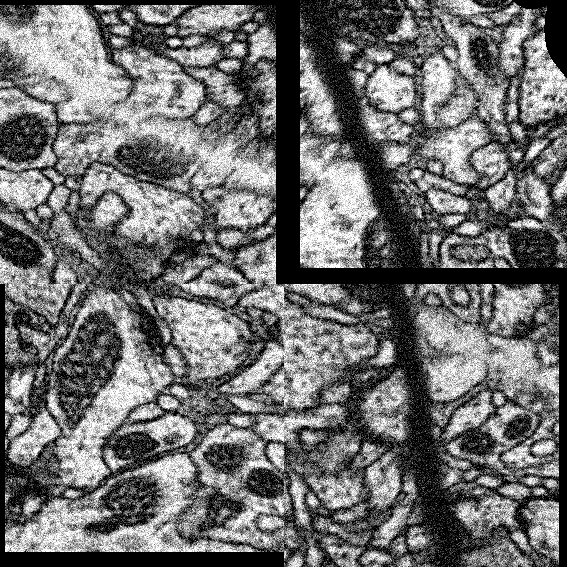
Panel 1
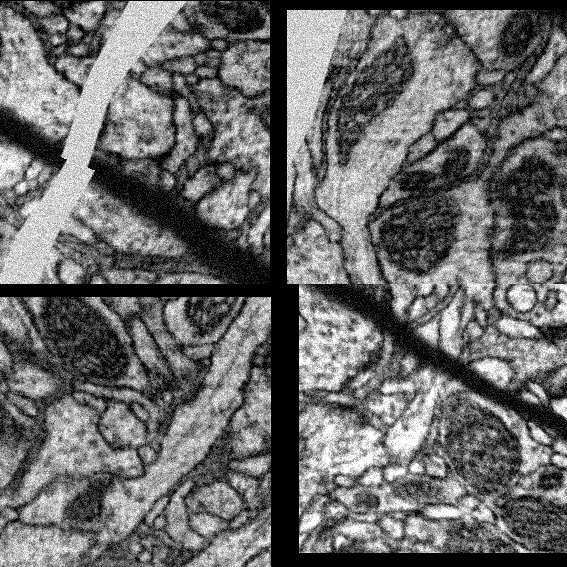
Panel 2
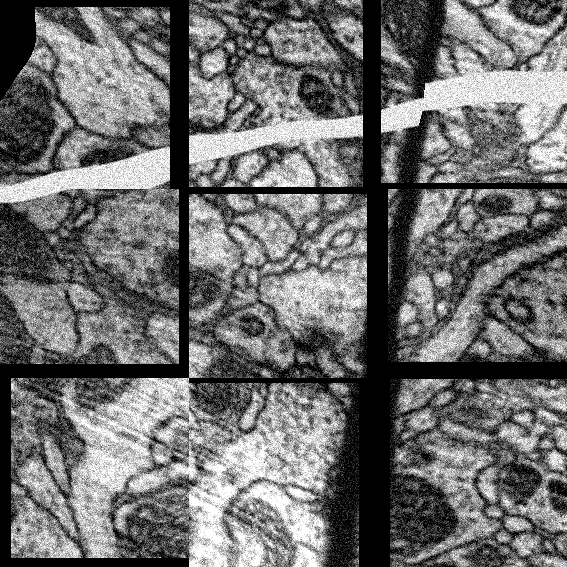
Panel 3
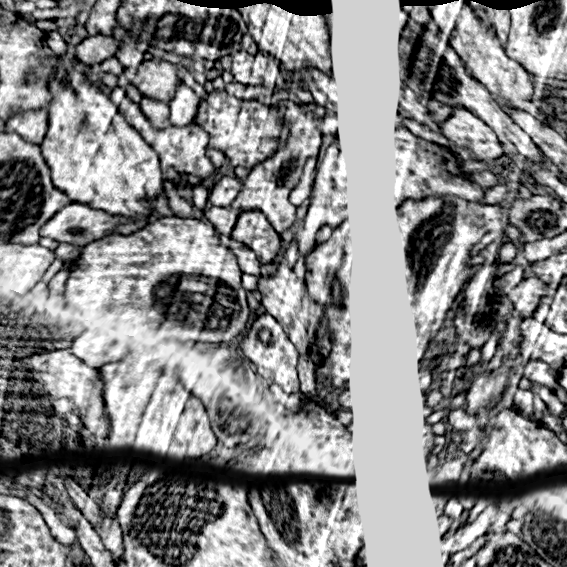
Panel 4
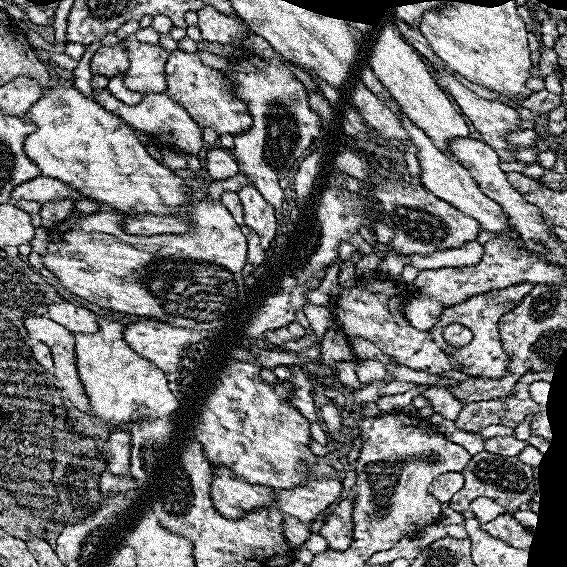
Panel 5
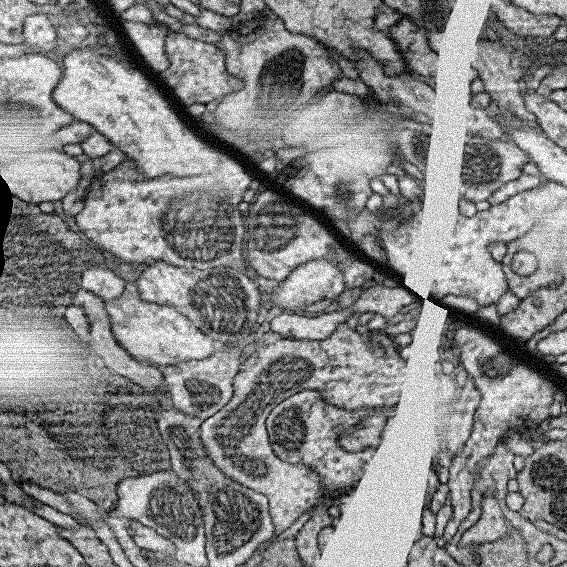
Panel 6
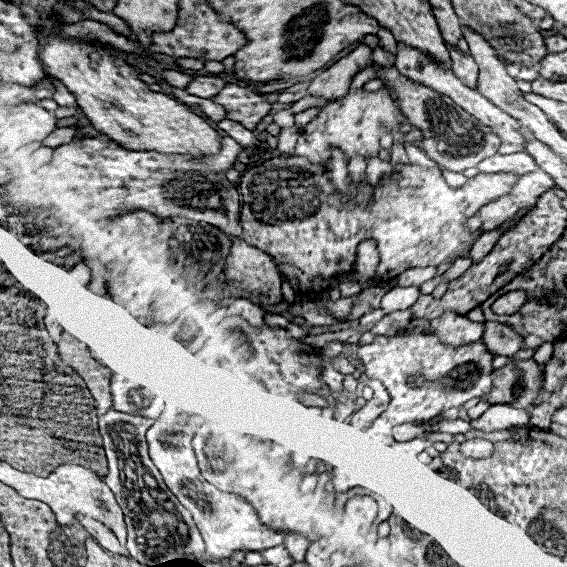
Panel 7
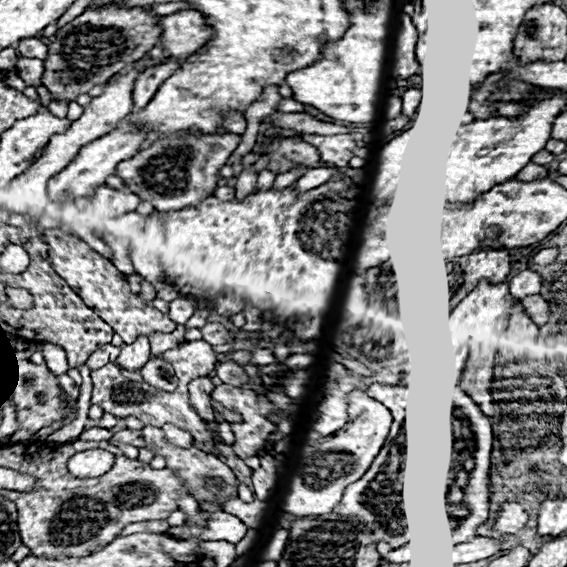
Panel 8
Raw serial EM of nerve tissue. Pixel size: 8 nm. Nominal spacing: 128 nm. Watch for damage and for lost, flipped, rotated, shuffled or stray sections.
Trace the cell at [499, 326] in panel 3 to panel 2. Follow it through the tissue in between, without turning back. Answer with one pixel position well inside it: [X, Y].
[512, 328]

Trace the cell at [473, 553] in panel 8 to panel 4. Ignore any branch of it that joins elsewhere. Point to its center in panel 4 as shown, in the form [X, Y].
[84, 503]

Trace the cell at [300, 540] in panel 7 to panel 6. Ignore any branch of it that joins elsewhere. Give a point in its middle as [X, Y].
[429, 521]

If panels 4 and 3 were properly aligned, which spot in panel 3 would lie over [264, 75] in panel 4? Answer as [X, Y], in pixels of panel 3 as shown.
[299, 35]

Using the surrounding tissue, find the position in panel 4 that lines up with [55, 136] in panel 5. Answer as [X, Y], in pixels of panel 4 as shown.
[82, 158]

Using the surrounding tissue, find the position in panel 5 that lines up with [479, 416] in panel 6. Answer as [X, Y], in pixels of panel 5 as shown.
[366, 510]

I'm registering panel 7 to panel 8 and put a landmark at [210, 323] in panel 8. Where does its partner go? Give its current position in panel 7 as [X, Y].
[361, 312]

